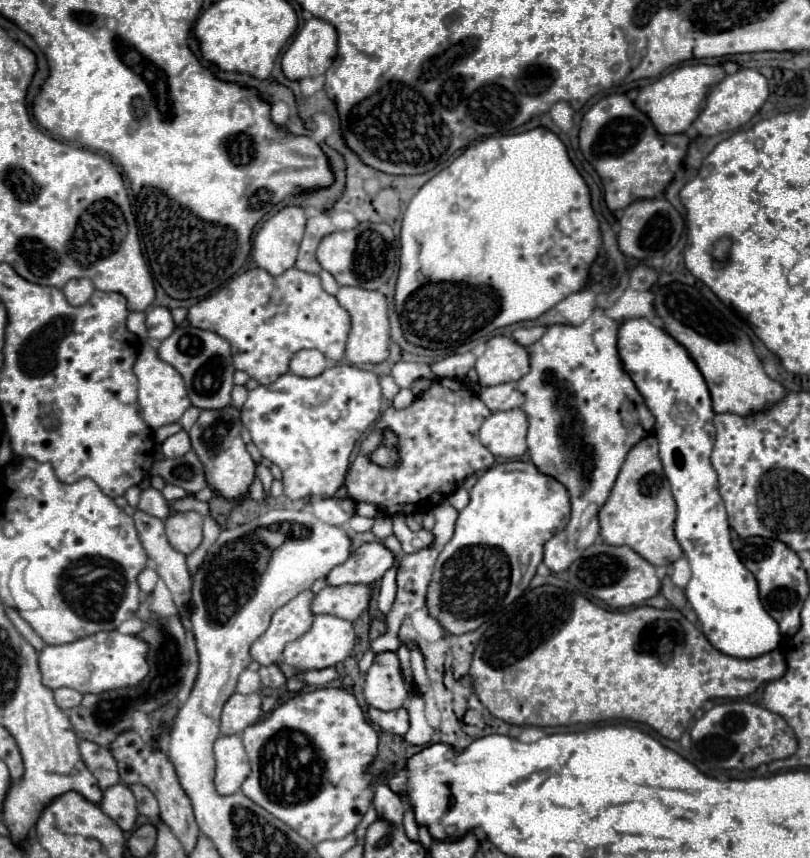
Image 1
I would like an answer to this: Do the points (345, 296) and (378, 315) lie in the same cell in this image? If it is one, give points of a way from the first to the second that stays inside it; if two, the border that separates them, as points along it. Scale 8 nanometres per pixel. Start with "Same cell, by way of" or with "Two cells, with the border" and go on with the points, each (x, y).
Same cell, by way of (358, 309), (372, 313)

